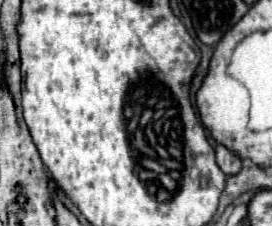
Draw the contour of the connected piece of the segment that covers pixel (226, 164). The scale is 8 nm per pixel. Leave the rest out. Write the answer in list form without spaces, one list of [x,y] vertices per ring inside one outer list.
[[[222,144],[216,146],[216,162],[226,174],[236,174],[242,168],[242,160]]]

